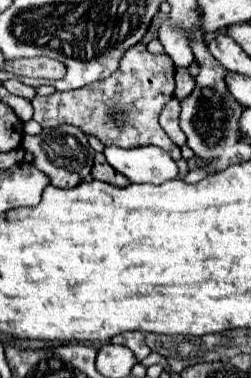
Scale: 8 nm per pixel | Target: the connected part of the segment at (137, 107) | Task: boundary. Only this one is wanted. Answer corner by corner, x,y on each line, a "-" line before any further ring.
143,43
133,45
123,55
119,69
99,81
91,83
81,89
73,91
57,91
49,97
35,97
33,109
35,109
35,121
41,127
57,127
57,125
75,125
87,135
95,135
105,147
143,147
143,145
155,145
165,149
175,161
181,161
181,149
167,137
163,127
159,125
159,115
163,107
173,99
173,75
175,65
171,63
171,57
167,53
153,55
147,51

